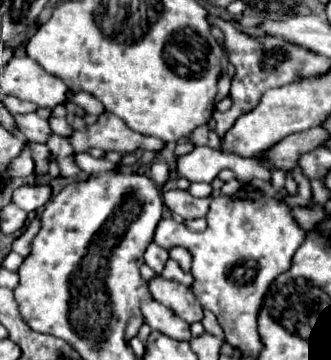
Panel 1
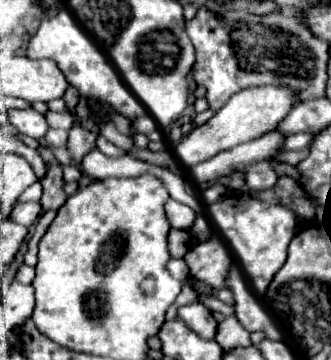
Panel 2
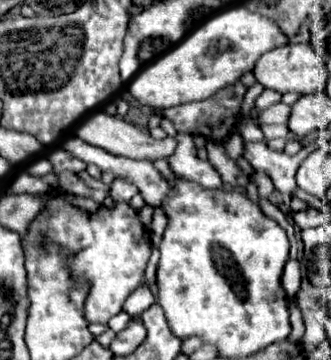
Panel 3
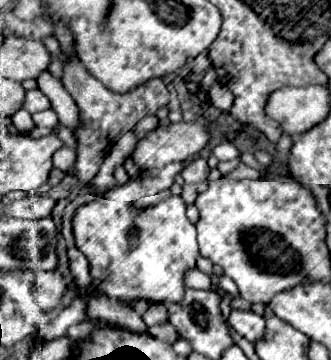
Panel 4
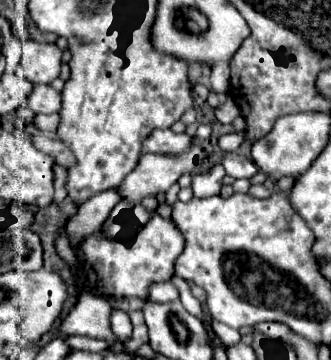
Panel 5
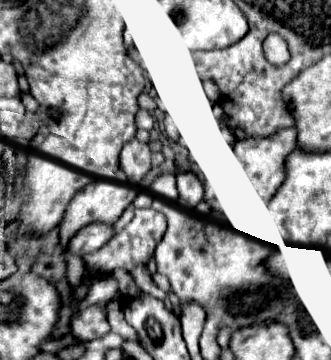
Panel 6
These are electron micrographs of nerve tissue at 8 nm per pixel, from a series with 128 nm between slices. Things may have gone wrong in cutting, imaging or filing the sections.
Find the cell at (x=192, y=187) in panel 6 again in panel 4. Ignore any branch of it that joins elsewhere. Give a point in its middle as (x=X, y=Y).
(x=226, y=152)

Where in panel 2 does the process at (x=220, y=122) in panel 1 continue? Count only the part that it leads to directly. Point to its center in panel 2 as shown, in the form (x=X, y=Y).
(x=234, y=51)

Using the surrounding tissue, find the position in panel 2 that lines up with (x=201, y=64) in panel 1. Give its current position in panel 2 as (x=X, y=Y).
(x=179, y=66)

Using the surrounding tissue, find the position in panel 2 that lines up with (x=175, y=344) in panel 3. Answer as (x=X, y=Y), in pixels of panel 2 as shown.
(x=156, y=336)

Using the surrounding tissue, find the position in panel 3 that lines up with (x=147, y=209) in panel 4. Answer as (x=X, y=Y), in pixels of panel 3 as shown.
(x=207, y=226)

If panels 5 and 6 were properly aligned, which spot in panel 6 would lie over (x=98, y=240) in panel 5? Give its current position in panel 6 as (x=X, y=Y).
(x=84, y=244)

